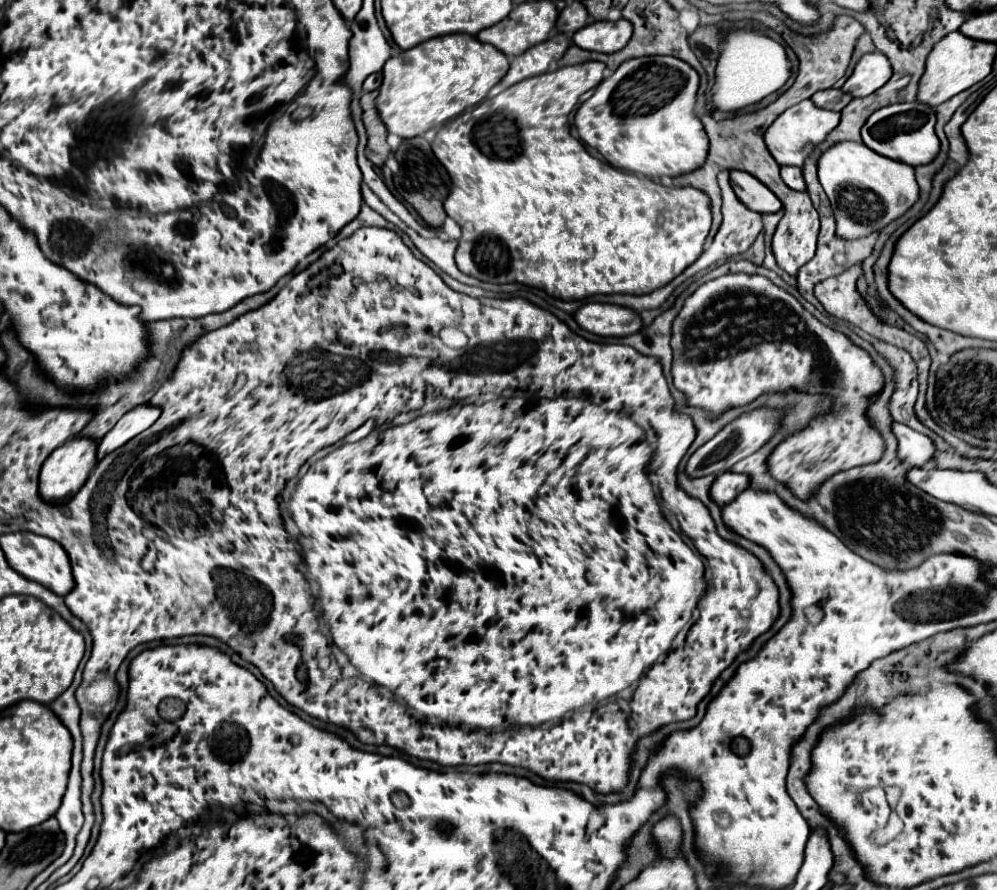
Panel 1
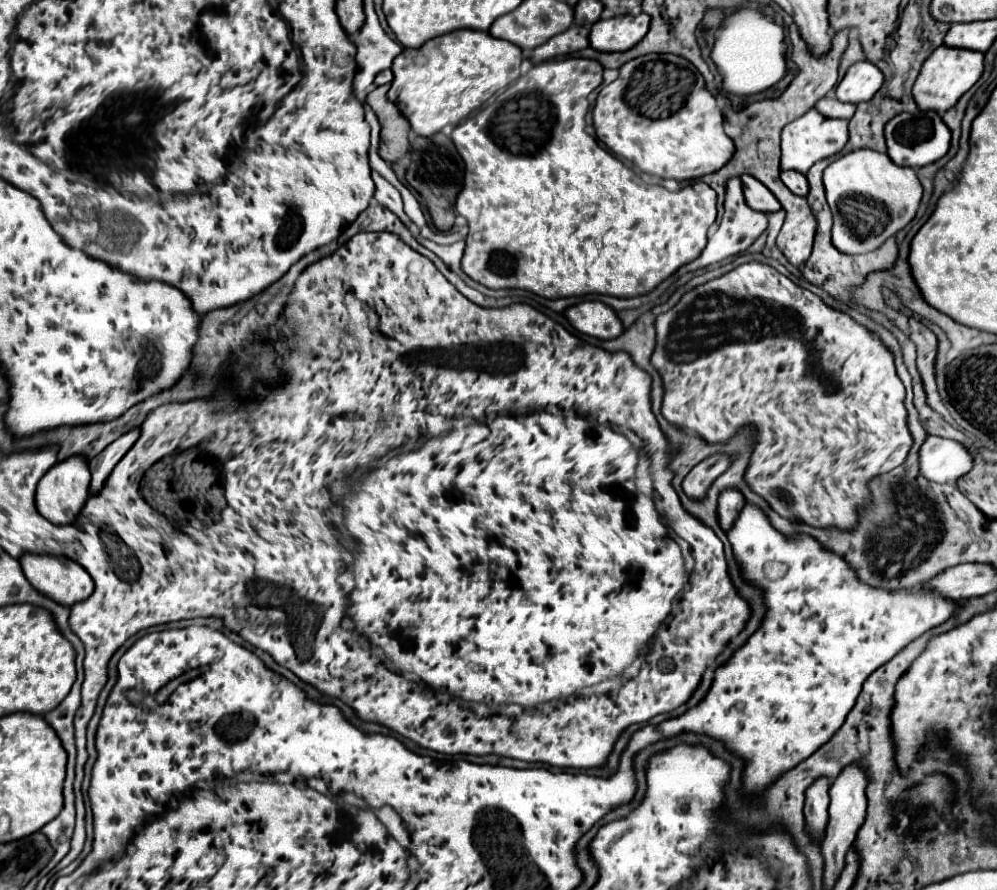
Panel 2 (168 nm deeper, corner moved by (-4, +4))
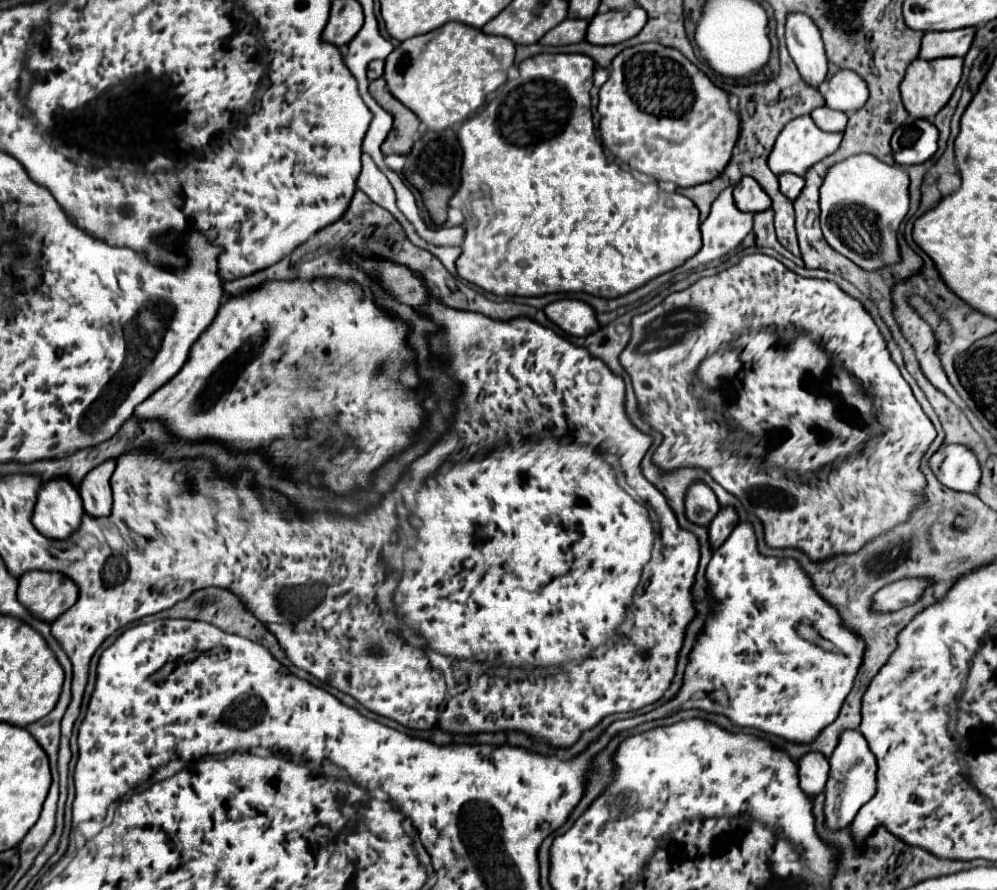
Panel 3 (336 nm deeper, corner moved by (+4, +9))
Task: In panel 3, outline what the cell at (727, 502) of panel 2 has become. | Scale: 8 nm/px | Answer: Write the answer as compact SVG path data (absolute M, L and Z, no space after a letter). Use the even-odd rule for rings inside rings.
M721 506L717 516L711 520L709 524L709 536L711 536L711 546L719 548L731 534L731 530L735 528L735 524L739 522L737 510L733 506Z

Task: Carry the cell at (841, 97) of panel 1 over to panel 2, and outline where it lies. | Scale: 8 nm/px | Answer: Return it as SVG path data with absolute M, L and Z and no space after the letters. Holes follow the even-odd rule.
M823 97L815 105L815 109L821 115L829 117L829 119L847 119L849 121L855 115L855 105L851 105L851 103L839 103L837 99L829 99L829 97Z

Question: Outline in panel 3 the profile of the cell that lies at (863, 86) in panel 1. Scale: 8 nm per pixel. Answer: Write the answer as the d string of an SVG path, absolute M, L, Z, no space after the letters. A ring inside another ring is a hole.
M839 70L827 84L825 104L833 110L841 112L855 112L859 110L869 98L869 88L859 74L853 70Z

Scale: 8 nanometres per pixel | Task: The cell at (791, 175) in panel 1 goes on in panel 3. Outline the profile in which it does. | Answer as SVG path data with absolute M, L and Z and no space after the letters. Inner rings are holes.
M783 172L783 174L779 174L777 178L779 178L779 184L781 184L781 192L783 192L787 198L791 198L791 200L795 200L795 198L799 196L799 192L801 192L801 188L803 188L803 184L805 184L801 176L791 174L791 172Z

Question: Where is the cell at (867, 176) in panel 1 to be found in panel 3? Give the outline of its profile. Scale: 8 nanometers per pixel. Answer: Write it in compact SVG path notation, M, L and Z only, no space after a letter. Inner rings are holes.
M855 154L833 164L821 184L821 230L831 248L853 260L865 270L877 270L885 264L899 262L897 230L909 210L909 174L899 166L883 164L871 154Z

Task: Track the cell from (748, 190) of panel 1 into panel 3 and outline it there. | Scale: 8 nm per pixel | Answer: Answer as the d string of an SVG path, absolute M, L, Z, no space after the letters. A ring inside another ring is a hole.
M743 176L739 180L739 184L733 190L733 196L737 208L743 212L763 212L771 208L771 198L761 190L761 186L751 176Z

